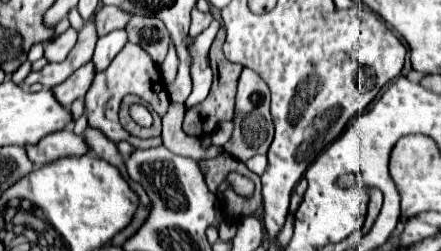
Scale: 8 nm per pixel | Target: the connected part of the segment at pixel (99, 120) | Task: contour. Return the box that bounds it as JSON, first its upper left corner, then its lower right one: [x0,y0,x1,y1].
[84,43,170,141]

